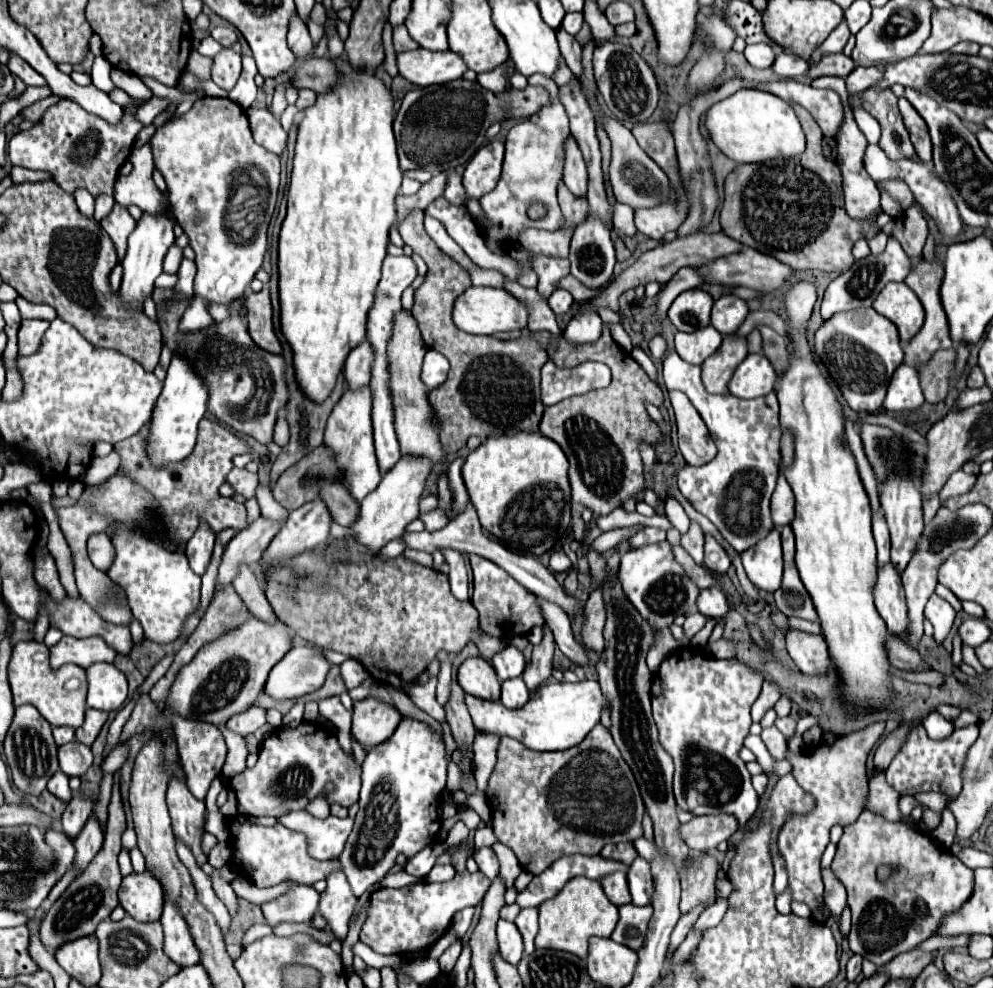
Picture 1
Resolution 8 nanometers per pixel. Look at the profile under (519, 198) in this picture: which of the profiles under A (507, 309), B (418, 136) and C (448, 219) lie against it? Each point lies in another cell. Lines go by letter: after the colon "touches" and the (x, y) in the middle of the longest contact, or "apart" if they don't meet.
A: apart
B: touches (541, 107)
C: touches (484, 240)

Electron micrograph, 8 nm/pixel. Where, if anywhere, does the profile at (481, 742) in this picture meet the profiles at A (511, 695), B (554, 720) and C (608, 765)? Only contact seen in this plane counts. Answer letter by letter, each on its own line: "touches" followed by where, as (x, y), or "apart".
A: apart
B: touches (489, 732)
C: touches (495, 764)

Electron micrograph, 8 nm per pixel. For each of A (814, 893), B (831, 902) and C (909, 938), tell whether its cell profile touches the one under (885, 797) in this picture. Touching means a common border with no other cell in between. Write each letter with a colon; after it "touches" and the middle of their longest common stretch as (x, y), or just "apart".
A: touches (868, 791)
B: apart
C: touches (892, 821)

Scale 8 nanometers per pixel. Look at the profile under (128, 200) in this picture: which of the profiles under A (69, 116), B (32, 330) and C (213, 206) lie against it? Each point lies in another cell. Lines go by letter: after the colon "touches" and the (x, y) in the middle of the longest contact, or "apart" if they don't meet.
A: touches (114, 185)
B: apart
C: touches (152, 154)

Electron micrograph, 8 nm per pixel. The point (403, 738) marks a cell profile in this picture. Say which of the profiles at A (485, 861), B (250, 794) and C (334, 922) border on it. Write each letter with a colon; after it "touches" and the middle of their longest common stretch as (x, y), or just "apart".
A: apart
B: touches (361, 784)
C: touches (348, 883)

